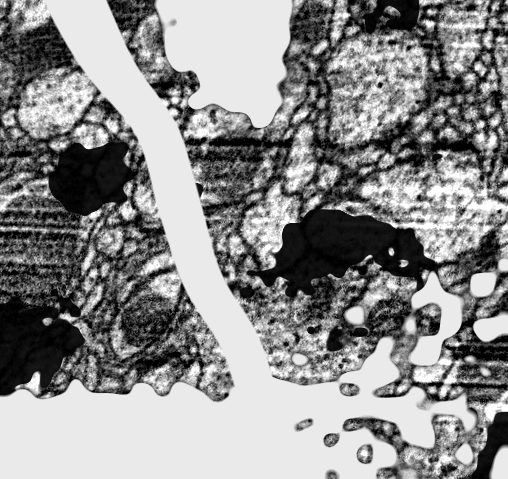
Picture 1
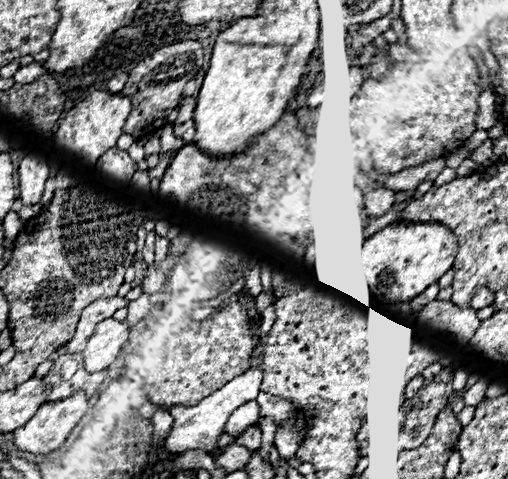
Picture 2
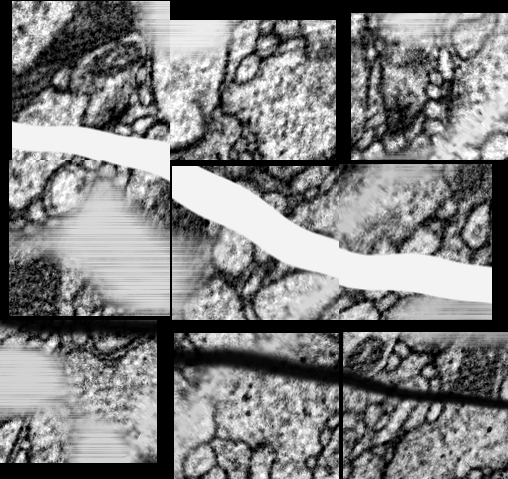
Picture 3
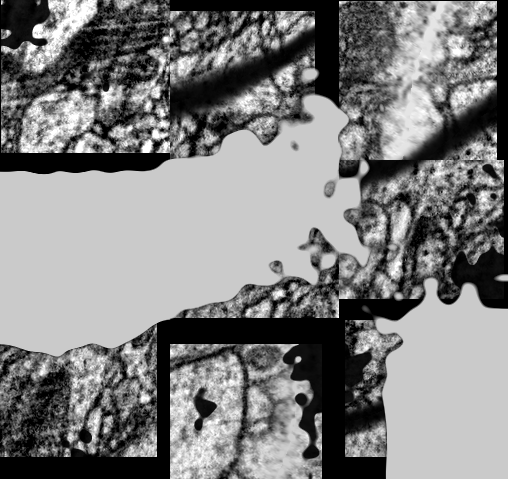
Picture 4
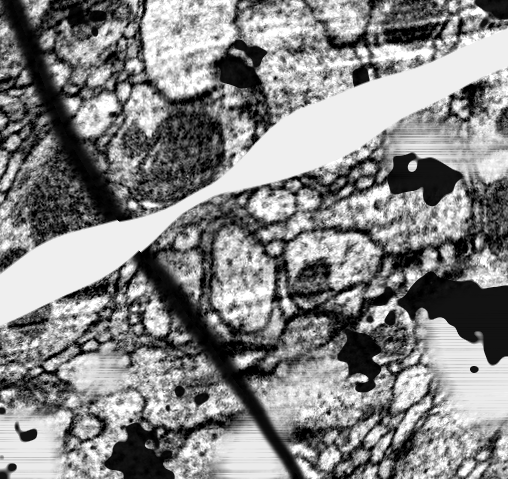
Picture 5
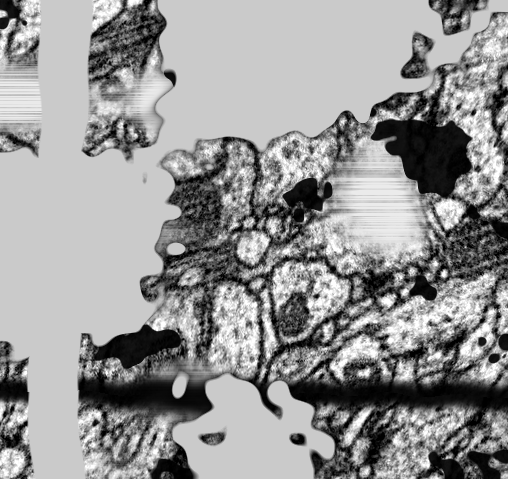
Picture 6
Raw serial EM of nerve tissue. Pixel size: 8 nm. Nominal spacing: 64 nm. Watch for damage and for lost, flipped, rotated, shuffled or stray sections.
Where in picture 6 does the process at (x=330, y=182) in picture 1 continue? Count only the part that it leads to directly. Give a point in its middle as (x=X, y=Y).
(x=274, y=225)

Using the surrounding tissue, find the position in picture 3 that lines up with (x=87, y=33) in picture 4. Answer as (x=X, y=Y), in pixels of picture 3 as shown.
(x=69, y=34)

